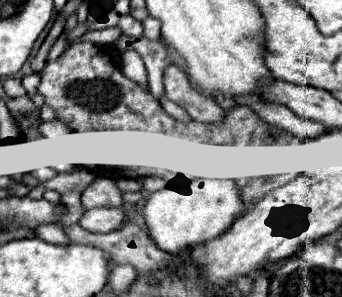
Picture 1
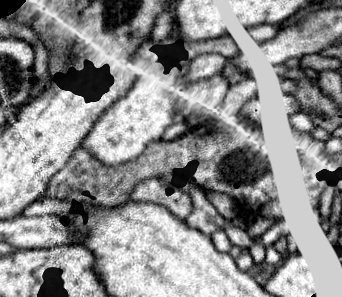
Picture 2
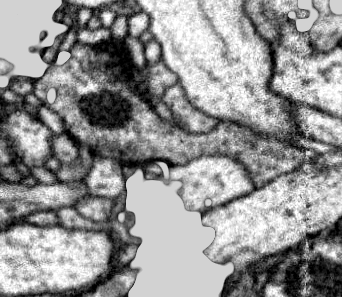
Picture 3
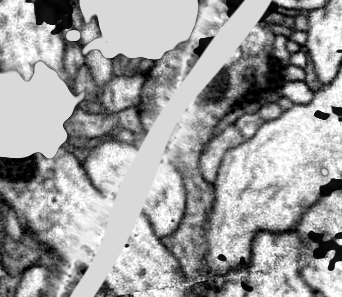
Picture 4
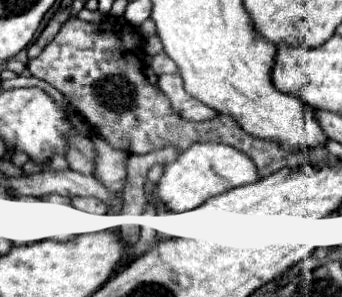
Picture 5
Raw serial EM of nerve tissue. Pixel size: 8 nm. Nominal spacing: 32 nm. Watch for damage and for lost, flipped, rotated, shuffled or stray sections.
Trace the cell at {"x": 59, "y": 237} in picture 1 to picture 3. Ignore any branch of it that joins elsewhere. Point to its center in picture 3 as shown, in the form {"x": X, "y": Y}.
{"x": 42, "y": 219}

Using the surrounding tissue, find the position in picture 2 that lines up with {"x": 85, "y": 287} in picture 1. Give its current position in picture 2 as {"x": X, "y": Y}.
{"x": 195, "y": 0}

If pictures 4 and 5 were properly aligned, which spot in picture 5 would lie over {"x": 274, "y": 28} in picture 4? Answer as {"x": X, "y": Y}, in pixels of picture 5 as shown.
{"x": 70, "y": 19}

